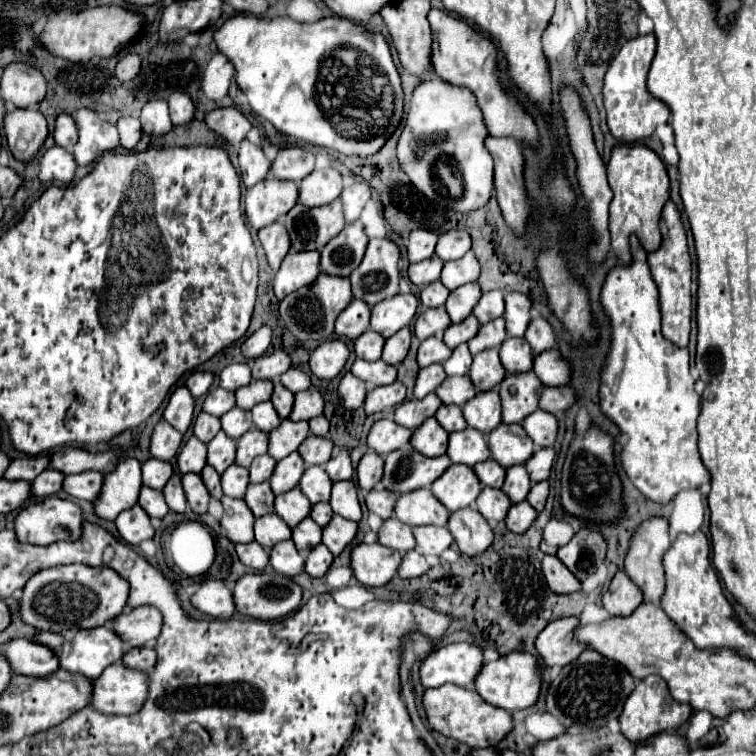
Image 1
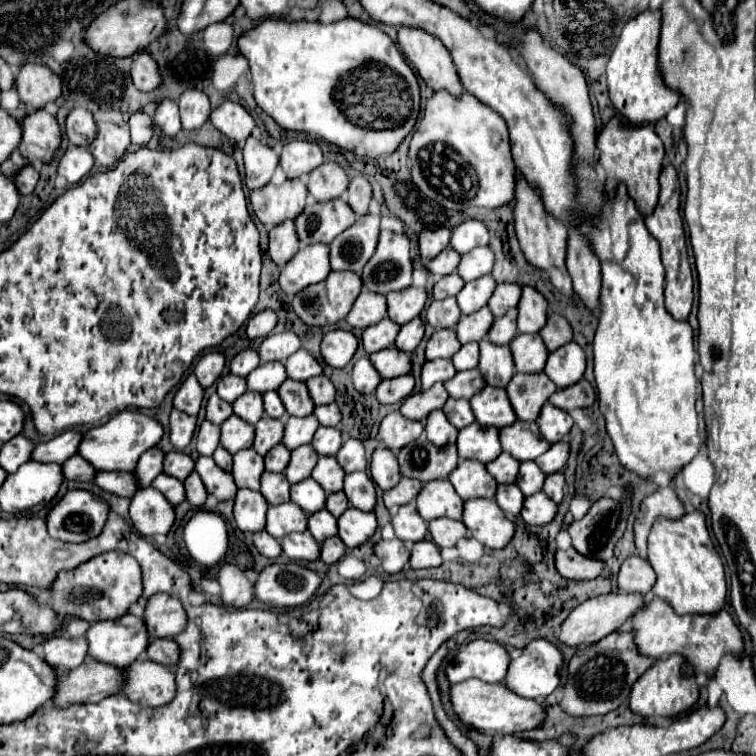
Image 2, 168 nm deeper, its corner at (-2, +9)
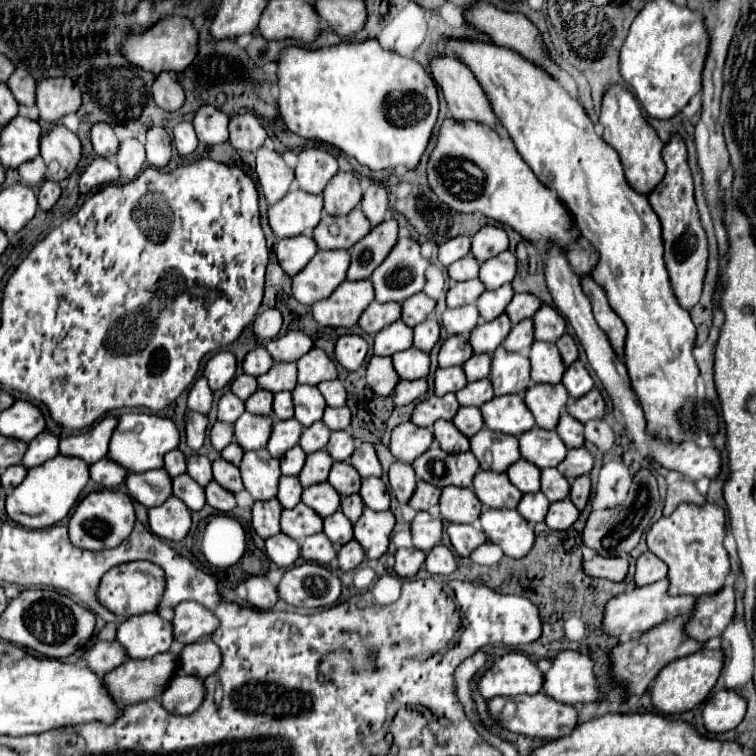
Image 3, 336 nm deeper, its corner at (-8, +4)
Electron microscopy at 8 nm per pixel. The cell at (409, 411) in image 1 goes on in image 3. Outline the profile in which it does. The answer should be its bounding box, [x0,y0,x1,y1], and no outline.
[411,393,459,427]

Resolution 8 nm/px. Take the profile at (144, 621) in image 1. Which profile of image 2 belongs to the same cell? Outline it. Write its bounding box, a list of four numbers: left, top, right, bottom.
[145,594,187,638]

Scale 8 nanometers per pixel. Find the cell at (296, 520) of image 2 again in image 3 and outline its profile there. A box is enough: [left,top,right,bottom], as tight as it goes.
[281,503,323,543]

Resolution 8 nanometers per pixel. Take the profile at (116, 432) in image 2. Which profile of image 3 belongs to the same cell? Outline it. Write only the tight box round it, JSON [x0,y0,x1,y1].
[107,413,179,473]

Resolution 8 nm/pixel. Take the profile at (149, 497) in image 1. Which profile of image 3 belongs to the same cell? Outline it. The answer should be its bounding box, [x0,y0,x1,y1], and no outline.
[173,473,205,511]

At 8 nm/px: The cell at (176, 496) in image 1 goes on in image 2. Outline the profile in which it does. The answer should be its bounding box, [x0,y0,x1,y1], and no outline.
[183,472,207,506]

